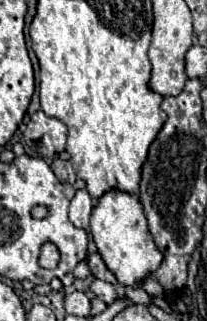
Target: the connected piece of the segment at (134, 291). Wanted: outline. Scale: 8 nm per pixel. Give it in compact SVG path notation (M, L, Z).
M129 285L129 295L119 295L119 299L129 299L131 303L141 303L141 305L147 305L149 303L149 295L143 291L143 289L139 289L139 287L133 287L133 285Z

